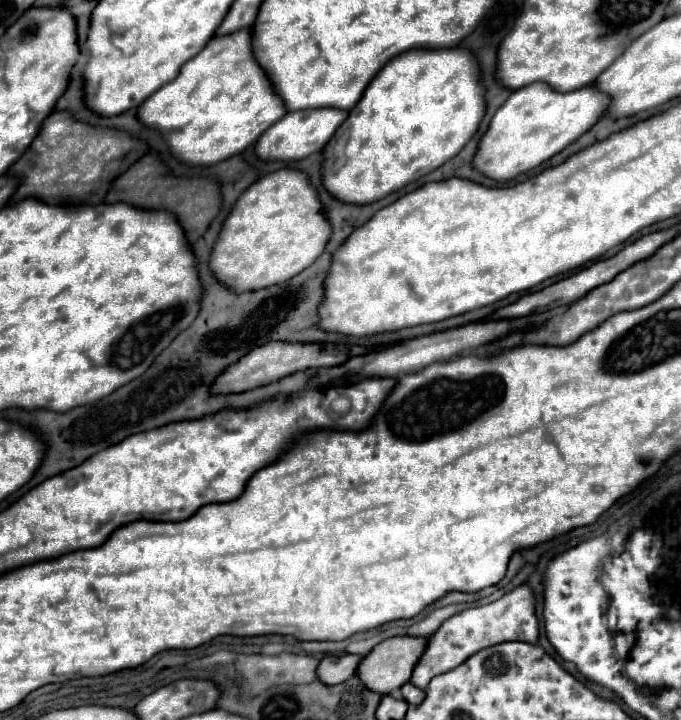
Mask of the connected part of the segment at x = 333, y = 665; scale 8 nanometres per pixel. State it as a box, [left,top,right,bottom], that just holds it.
[318,654,362,686]

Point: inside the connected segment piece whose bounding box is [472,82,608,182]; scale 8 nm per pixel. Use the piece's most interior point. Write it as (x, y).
(535, 123)

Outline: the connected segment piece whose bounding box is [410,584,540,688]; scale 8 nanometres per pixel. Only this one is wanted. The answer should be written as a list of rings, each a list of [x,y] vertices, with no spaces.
[[[522,584],[492,604],[470,608],[448,618],[428,638],[426,650],[414,666],[410,684],[416,684],[416,688],[426,688],[434,676],[450,672],[452,668],[460,666],[460,662],[468,660],[472,654],[484,648],[490,648],[502,642],[512,642],[512,640],[536,644],[538,636],[540,636],[540,630],[538,630],[538,618],[536,618],[536,598],[532,588],[528,584]]]

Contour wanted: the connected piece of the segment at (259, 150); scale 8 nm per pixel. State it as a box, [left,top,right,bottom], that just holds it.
[254,108,346,162]

